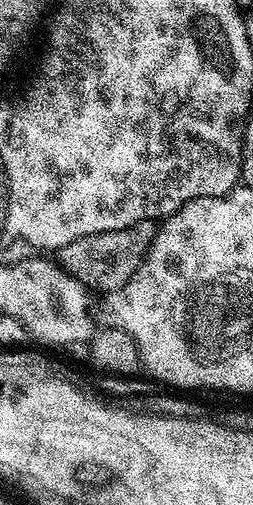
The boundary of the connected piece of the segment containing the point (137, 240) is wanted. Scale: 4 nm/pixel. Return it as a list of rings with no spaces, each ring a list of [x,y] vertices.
[[[144,220],[123,230],[87,234],[83,238],[75,238],[75,242],[67,242],[67,246],[56,249],[55,260],[62,271],[78,280],[85,289],[108,294],[116,288],[122,288],[131,278],[131,274],[149,253],[154,235],[155,224],[152,220]]]

